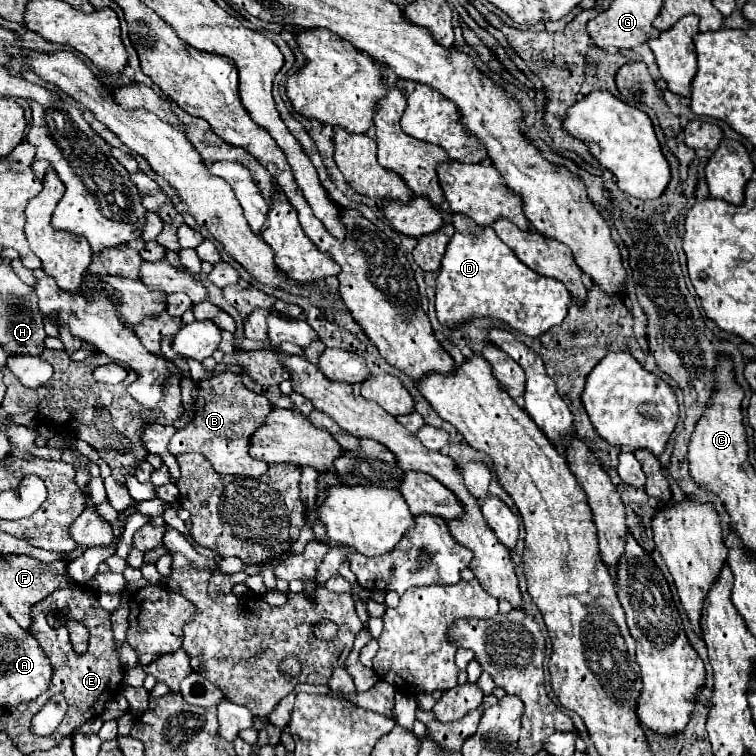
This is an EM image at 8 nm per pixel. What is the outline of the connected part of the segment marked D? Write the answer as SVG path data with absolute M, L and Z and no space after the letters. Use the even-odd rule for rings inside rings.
M453 214L451 224L455 234L441 260L435 294L441 326L457 330L475 318L493 318L509 324L517 332L539 338L567 316L571 304L567 288L553 278L529 270L515 258L513 250L499 240L493 228L483 230L461 214Z

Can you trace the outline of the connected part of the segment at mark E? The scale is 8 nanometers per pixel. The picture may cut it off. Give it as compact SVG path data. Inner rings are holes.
M73 586L73 588L61 588L55 590L53 594L49 594L49 598L45 598L43 602L37 602L37 606L33 606L31 610L31 628L29 634L33 634L33 638L37 638L39 646L45 650L45 654L49 656L51 668L53 668L53 676L51 676L51 692L61 692L69 704L69 710L63 718L63 722L57 726L57 730L53 732L53 738L59 742L67 736L73 734L75 728L79 728L81 724L95 720L103 714L105 704L115 698L121 692L121 680L123 680L123 668L119 664L119 658L115 654L115 640L113 640L113 628L111 628L111 612L103 610L99 606L99 594L87 586ZM51 610L59 610L65 612L69 616L69 620L79 620L83 622L89 632L91 632L91 640L89 640L89 648L85 652L85 656L77 656L69 644L69 632L66 626L58 628L49 628L45 622L47 612Z

